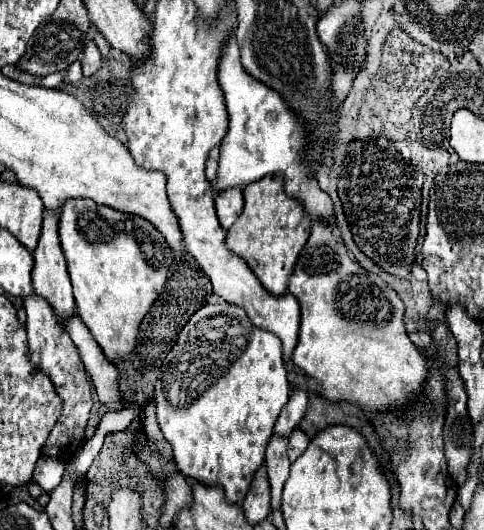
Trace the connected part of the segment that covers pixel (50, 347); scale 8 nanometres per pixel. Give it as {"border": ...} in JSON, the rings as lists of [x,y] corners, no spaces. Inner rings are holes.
{"border":[[[35,294],[25,298],[23,304],[27,310],[25,326],[27,326],[27,338],[29,338],[31,364],[49,376],[49,380],[53,382],[55,390],[62,399],[61,416],[53,426],[43,449],[43,455],[55,457],[60,452],[76,450],[79,443],[85,441],[84,432],[91,412],[91,384],[83,368],[83,362],[79,358],[79,352],[73,346],[73,340],[69,338],[65,328],[61,328],[57,318],[53,318],[51,306],[47,306],[47,302],[43,298],[37,298]]]}

